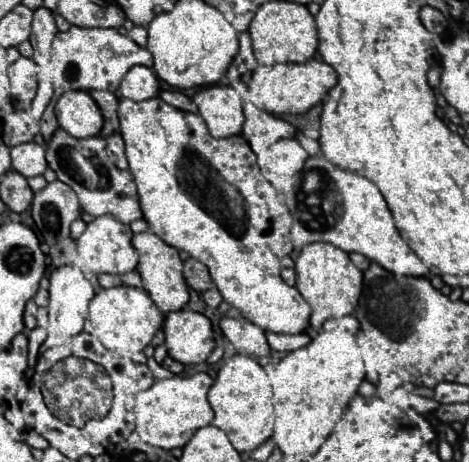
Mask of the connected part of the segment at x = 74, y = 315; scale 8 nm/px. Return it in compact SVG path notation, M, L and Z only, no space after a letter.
M79 268L51 270L49 286L49 332L61 336L75 336L83 330L87 320L87 308L95 296L93 284L83 276Z

